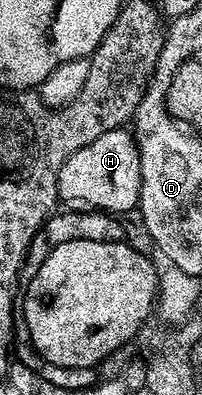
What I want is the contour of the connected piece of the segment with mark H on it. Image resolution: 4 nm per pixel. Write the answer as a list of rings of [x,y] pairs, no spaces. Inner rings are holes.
[[[127,127],[111,128],[102,138],[94,138],[90,146],[66,158],[58,174],[58,197],[61,201],[73,200],[73,205],[85,209],[121,214],[139,205],[141,182],[140,155],[133,133]]]

